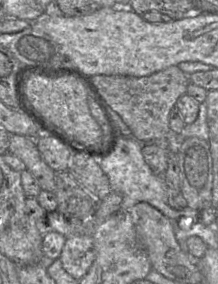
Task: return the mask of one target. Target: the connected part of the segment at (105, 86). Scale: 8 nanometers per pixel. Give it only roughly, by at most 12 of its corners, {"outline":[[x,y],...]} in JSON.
{"outline":[[94,75],[110,109],[147,142],[170,136],[189,75]]}

